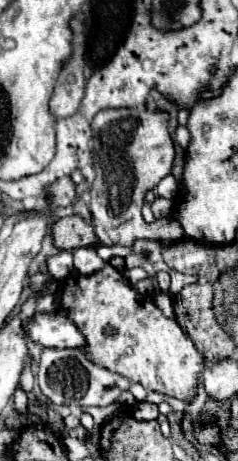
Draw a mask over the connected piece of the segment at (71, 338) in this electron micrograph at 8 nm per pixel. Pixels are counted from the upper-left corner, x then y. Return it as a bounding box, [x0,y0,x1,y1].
[22,313,84,347]

